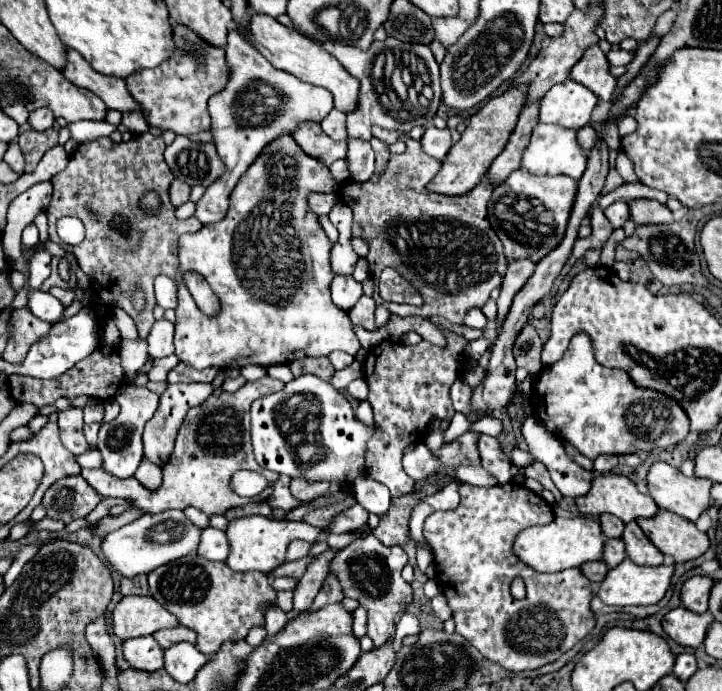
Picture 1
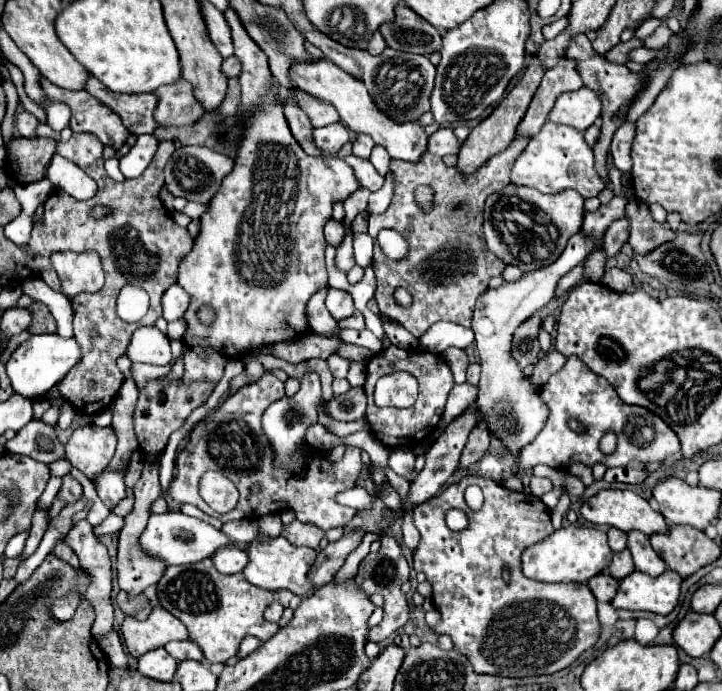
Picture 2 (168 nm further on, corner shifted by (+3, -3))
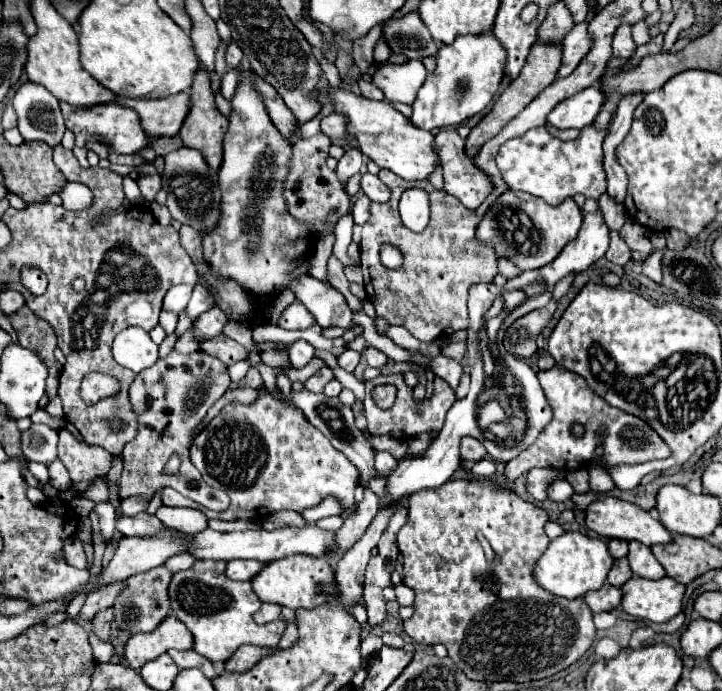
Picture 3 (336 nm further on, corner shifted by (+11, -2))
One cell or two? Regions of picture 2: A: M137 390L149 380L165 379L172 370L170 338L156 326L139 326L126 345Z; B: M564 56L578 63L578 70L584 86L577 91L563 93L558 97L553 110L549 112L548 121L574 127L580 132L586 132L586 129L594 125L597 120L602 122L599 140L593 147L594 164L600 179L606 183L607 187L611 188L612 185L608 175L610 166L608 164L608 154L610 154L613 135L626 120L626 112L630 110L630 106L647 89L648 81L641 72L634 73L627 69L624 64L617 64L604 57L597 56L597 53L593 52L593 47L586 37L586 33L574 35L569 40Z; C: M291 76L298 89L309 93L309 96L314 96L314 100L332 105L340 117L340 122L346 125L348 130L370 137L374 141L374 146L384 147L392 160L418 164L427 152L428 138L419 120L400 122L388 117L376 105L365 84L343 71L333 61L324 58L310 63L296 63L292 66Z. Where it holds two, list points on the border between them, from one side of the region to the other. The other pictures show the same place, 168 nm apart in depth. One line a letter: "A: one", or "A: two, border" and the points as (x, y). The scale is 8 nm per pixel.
A: two, border (133, 364), (152, 365), (171, 364)
B: two, border (584, 86), (594, 90), (601, 99), (599, 119)
C: one

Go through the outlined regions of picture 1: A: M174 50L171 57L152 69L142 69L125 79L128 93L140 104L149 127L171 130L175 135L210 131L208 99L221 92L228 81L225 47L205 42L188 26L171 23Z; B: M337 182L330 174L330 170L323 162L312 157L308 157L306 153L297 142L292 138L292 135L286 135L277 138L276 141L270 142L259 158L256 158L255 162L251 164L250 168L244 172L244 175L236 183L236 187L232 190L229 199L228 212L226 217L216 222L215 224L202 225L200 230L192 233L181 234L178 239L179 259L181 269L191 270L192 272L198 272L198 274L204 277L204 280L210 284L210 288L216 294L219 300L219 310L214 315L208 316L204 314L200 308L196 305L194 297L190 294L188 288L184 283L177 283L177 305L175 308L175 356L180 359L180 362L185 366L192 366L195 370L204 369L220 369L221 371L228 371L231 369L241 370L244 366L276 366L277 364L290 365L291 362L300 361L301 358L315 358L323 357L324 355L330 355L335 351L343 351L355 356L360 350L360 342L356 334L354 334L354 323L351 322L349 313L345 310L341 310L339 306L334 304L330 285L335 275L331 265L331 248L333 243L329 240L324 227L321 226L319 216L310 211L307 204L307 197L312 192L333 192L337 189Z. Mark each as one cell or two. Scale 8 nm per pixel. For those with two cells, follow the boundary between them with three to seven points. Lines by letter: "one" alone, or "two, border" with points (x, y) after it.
A: one
B: one

